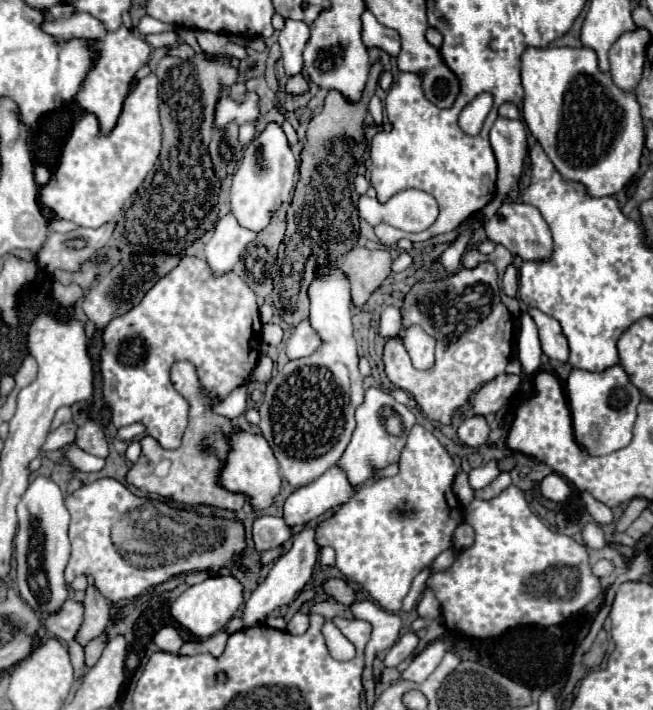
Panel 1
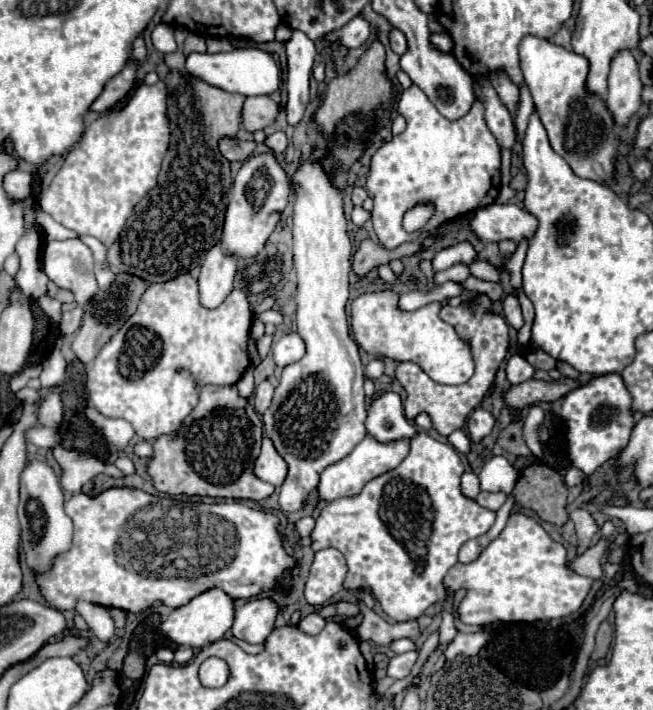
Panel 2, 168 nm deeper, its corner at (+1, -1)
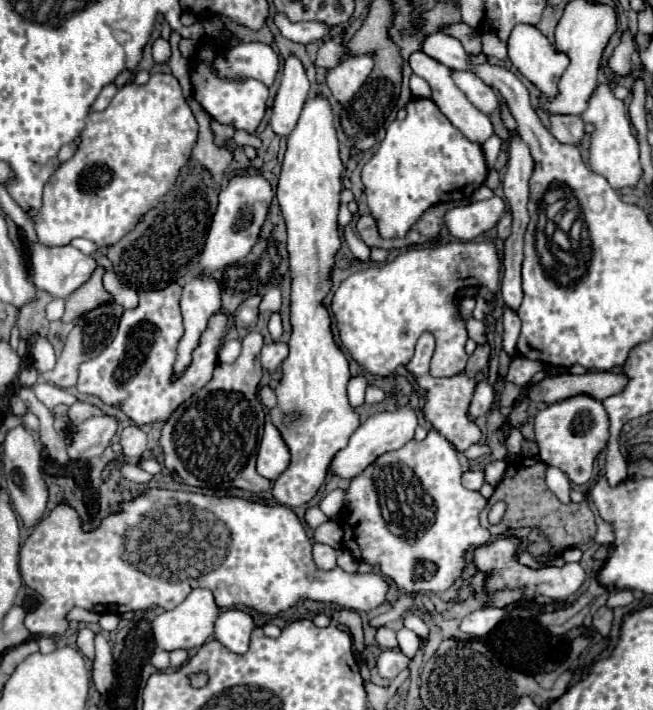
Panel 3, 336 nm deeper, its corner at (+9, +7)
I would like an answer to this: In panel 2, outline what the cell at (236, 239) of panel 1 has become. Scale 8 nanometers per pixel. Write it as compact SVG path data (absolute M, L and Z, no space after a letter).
M221 244L207 252L199 274L199 296L207 308L217 308L233 290L233 276L237 272L235 256L227 256Z

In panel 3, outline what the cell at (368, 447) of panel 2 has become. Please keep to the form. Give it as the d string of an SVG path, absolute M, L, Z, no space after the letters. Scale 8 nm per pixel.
M397 408L393 412L377 412L373 416L369 416L359 428L357 432L353 432L353 436L349 438L349 444L337 452L337 456L331 462L331 470L341 476L341 478L355 478L357 474L361 474L377 456L389 452L389 450L399 450L403 444L407 444L417 428L417 414L413 408Z

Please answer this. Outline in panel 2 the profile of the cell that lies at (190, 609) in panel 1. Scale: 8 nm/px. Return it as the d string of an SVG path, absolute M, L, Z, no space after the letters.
M211 588L211 590L195 596L187 604L175 608L167 616L167 620L161 624L161 630L169 640L173 640L179 646L201 648L201 646L221 640L229 632L229 628L233 624L233 616L235 616L235 606L233 606L231 596L227 596L221 588Z

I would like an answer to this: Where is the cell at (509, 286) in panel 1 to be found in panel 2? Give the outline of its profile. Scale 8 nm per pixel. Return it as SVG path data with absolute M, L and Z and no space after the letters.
M515 292L507 294L505 300L503 300L503 312L505 312L505 318L507 322L519 330L523 326L523 316L521 316L521 308L519 308L519 298L515 296Z

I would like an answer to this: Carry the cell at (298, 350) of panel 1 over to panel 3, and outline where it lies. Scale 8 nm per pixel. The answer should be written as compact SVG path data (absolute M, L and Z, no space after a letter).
M281 342L265 344L263 350L261 350L261 366L263 366L263 370L267 370L269 374L277 372L281 368L283 360L287 358L287 354L289 354L287 344L281 344Z

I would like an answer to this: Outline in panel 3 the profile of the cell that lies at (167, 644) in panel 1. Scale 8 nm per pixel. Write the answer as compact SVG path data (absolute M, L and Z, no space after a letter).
M155 650L151 656L151 664L155 666L155 670L167 670L169 668L169 654L165 650Z

